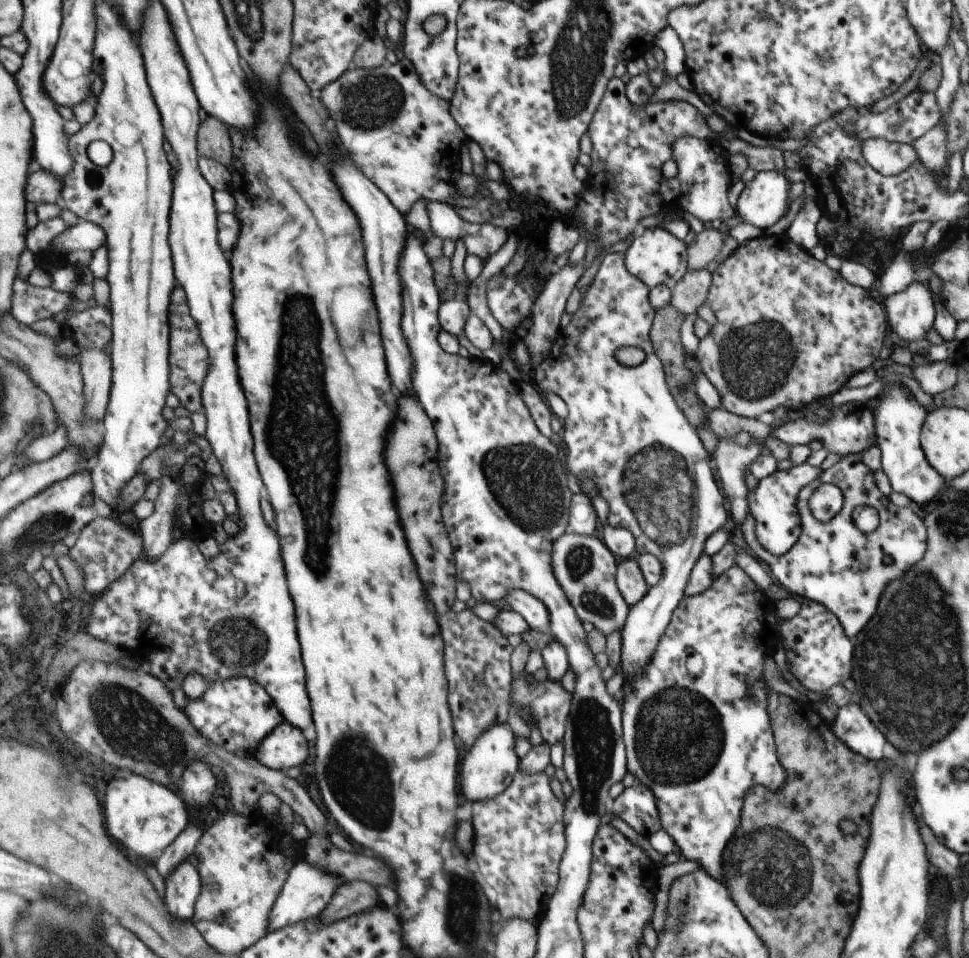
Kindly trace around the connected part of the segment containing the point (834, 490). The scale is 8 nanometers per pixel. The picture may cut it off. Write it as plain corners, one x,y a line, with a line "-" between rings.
819,484
809,496
809,510
819,522
829,522
841,508
843,492
835,484

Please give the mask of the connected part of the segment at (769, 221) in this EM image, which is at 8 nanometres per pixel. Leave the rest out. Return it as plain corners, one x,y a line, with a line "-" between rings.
759,172
753,182
747,182
735,208
739,222
751,224
759,230
773,226
783,210
787,196
787,180
779,172

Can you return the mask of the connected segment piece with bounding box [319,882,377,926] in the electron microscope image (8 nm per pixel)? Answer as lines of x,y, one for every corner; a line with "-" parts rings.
349,882
339,888
337,896
329,904
329,908
319,916
319,920
323,920
327,926
331,926
339,920
361,914
373,906
377,906
375,888
367,882

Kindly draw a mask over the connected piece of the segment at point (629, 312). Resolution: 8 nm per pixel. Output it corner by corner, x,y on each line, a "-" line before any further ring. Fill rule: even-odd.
625,252
607,254
599,270
581,298
579,308
571,316
571,322
557,330
549,356
535,368
535,388
545,394
557,394
567,404
567,418
561,420
563,442
567,452
567,470
573,472
579,484
583,480
593,480
601,490
599,496
609,504
607,524
613,528
629,530
639,554
653,554
663,564
663,576
657,586
649,588
649,594
643,596
631,614
627,624
621,628
621,670
625,680
639,678
643,670
653,660
653,652
665,634
665,628
671,624
677,604
685,598
685,588
689,576
703,554
705,540
723,528
727,512
723,510
723,496
717,490
713,480
709,460
711,454
703,448
701,438
689,426
683,412
677,408
667,382
663,364
649,342
649,326
653,326
653,310
647,300
647,284
633,276
625,266
-
621,346
641,348
645,360
635,366
623,366
615,360
613,352

